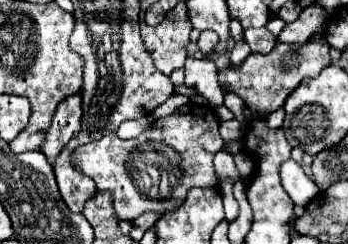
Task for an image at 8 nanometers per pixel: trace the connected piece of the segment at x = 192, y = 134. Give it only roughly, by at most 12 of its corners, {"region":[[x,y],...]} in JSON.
{"region":[[185,104],[141,136],[107,134],[75,164],[119,220],[213,188],[211,106]]}

